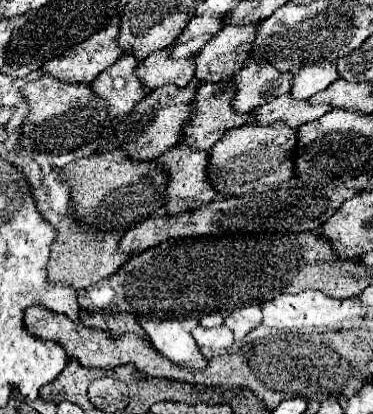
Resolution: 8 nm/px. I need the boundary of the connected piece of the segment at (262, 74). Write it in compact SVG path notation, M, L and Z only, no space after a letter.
M248 63L236 77L236 113L248 113L290 91L292 73L280 73L272 63Z

